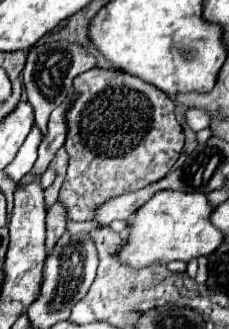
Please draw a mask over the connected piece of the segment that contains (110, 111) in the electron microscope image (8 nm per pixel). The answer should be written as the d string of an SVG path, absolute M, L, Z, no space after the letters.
M90 68L74 78L74 92L76 98L66 112L68 136L64 142L70 164L66 180L60 188L58 202L66 208L72 220L86 222L90 220L90 214L94 212L94 206L98 206L98 202L106 202L106 198L126 192L136 192L148 184L162 180L172 170L182 152L184 132L174 116L174 100L166 92L142 82L136 76L116 70Z

